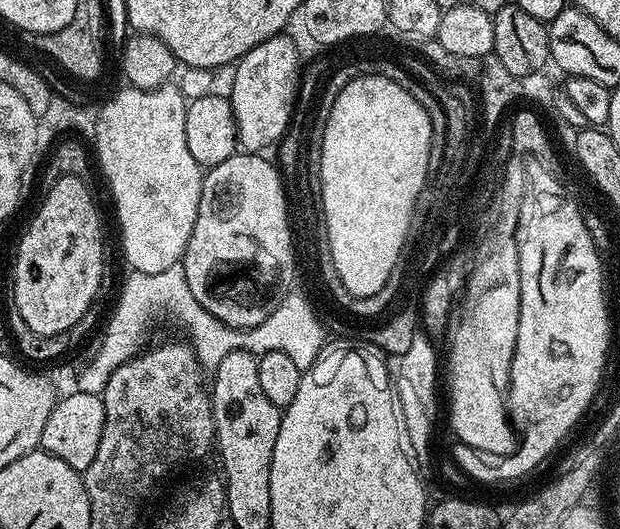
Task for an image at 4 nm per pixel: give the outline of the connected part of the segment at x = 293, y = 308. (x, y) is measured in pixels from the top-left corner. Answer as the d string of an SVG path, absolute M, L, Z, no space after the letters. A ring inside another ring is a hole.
M182 265L173 268L165 268L165 272L156 274L128 273L123 287L119 290L119 299L115 302L115 311L107 322L107 331L99 342L99 351L87 362L87 367L78 371L79 390L90 394L102 395L107 386L109 376L117 368L121 368L123 362L134 358L144 349L143 333L151 326L151 321L162 310L168 310L171 318L177 325L183 326L186 341L195 349L195 355L200 366L214 368L229 356L234 350L250 350L258 356L265 352L280 350L285 352L296 362L301 371L307 370L317 360L325 341L325 327L320 315L315 315L315 310L302 298L298 292L292 292L284 298L281 305L267 317L261 324L257 324L252 330L234 330L231 326L221 324L217 316L205 312L201 304L189 292L189 284L185 280L185 272Z

